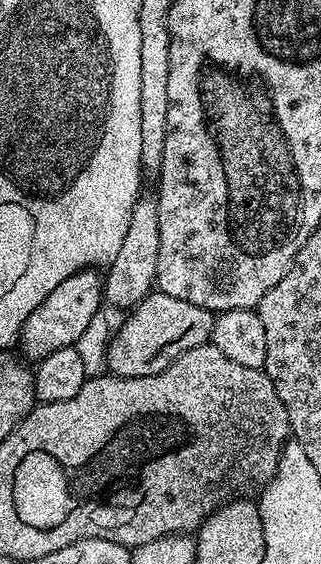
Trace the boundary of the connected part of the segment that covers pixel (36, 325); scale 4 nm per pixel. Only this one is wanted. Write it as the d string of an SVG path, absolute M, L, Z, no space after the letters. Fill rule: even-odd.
M93 268L81 269L78 273L73 273L28 319L22 328L20 338L20 353L27 362L37 363L42 361L52 351L60 351L60 347L69 345L77 346L78 340L90 329L90 324L98 317L98 308L104 305L104 277L101 272Z

